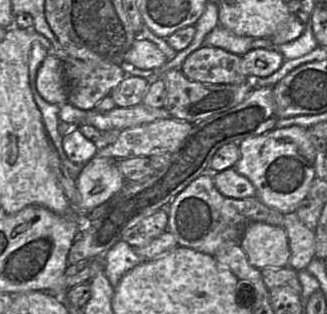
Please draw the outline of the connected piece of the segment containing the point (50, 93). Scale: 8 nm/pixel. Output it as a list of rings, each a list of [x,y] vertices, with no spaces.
[[[50,52],[39,66],[36,88],[41,97],[50,104],[61,106],[67,102],[62,63],[54,53]]]

